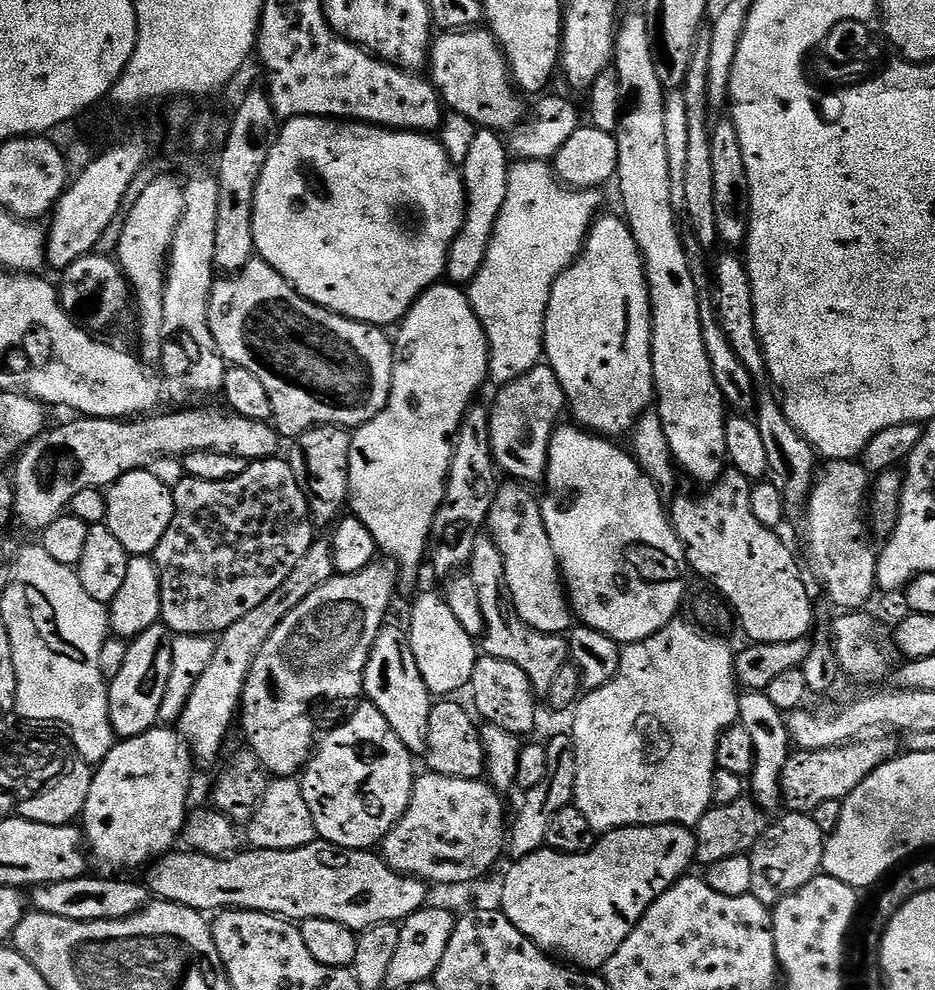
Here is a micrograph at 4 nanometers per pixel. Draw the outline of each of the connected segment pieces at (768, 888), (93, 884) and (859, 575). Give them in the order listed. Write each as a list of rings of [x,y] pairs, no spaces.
[[[788,812],[777,824],[769,823],[750,853],[754,866],[751,895],[756,896],[758,902],[775,906],[782,898],[802,890],[806,882],[821,875],[825,843],[825,832],[818,830],[818,822],[807,812]]]
[[[85,874],[66,882],[33,887],[30,892],[31,907],[37,912],[71,920],[125,920],[127,916],[142,911],[149,903],[150,893],[143,883],[107,880],[104,876],[92,875]]]
[[[829,460],[819,469],[808,496],[806,513],[808,512],[808,552],[812,555],[812,564],[824,583],[829,596],[836,602],[840,610],[860,610],[871,598],[876,587],[877,545],[870,535],[870,524],[866,519],[866,501],[870,496],[870,474],[863,463],[856,460]]]

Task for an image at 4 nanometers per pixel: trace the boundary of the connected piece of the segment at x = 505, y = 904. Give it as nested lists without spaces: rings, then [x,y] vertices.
[[[651,824],[649,828],[618,828],[615,832],[603,833],[589,852],[580,852],[577,856],[554,852],[545,846],[539,852],[515,861],[504,876],[499,907],[504,916],[543,952],[580,970],[600,970],[614,958],[648,907],[671,884],[681,880],[695,860],[696,837],[691,827]]]

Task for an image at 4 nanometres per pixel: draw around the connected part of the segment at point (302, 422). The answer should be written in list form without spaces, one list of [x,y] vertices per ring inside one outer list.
[[[252,259],[241,272],[224,274],[213,283],[208,315],[220,357],[233,368],[250,370],[266,386],[272,407],[271,423],[281,437],[299,438],[312,428],[335,424],[355,430],[386,406],[392,389],[393,341],[383,327],[334,314],[298,294],[274,266]]]

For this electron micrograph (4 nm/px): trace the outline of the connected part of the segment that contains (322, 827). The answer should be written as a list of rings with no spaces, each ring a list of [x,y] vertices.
[[[371,702],[357,703],[355,708],[356,713],[345,724],[338,725],[333,732],[328,732],[325,736],[323,733],[311,760],[304,765],[298,781],[313,814],[316,835],[319,839],[343,848],[372,850],[383,845],[388,831],[403,818],[410,806],[414,783],[414,771],[412,772],[414,756],[404,745],[402,738],[394,734],[382,710],[378,710]]]

